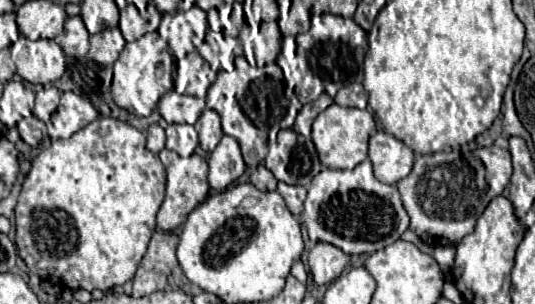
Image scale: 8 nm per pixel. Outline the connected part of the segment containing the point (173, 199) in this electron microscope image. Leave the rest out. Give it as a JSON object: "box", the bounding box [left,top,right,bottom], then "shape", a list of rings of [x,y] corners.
{"box":[157,150,209,230],"shape":[[[161,150],[159,158],[167,170],[167,194],[165,194],[165,200],[163,200],[159,214],[157,214],[157,226],[163,230],[175,230],[179,224],[185,222],[189,212],[197,204],[201,204],[209,194],[207,162],[205,162],[205,158],[201,158],[197,154],[193,154],[189,158],[181,158],[179,154],[175,154],[171,150]]]}

